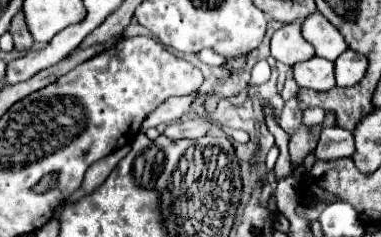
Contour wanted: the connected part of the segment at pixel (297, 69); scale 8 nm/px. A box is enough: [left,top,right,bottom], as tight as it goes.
[293,57,335,91]

